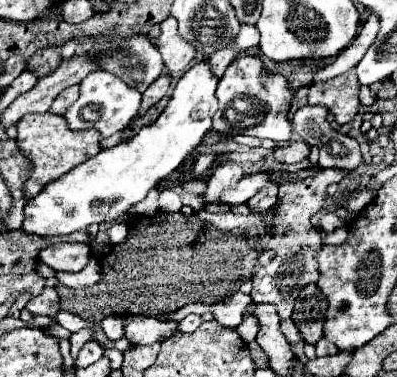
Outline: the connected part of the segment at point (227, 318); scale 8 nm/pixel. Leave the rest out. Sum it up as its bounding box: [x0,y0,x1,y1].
[169,293,251,329]

